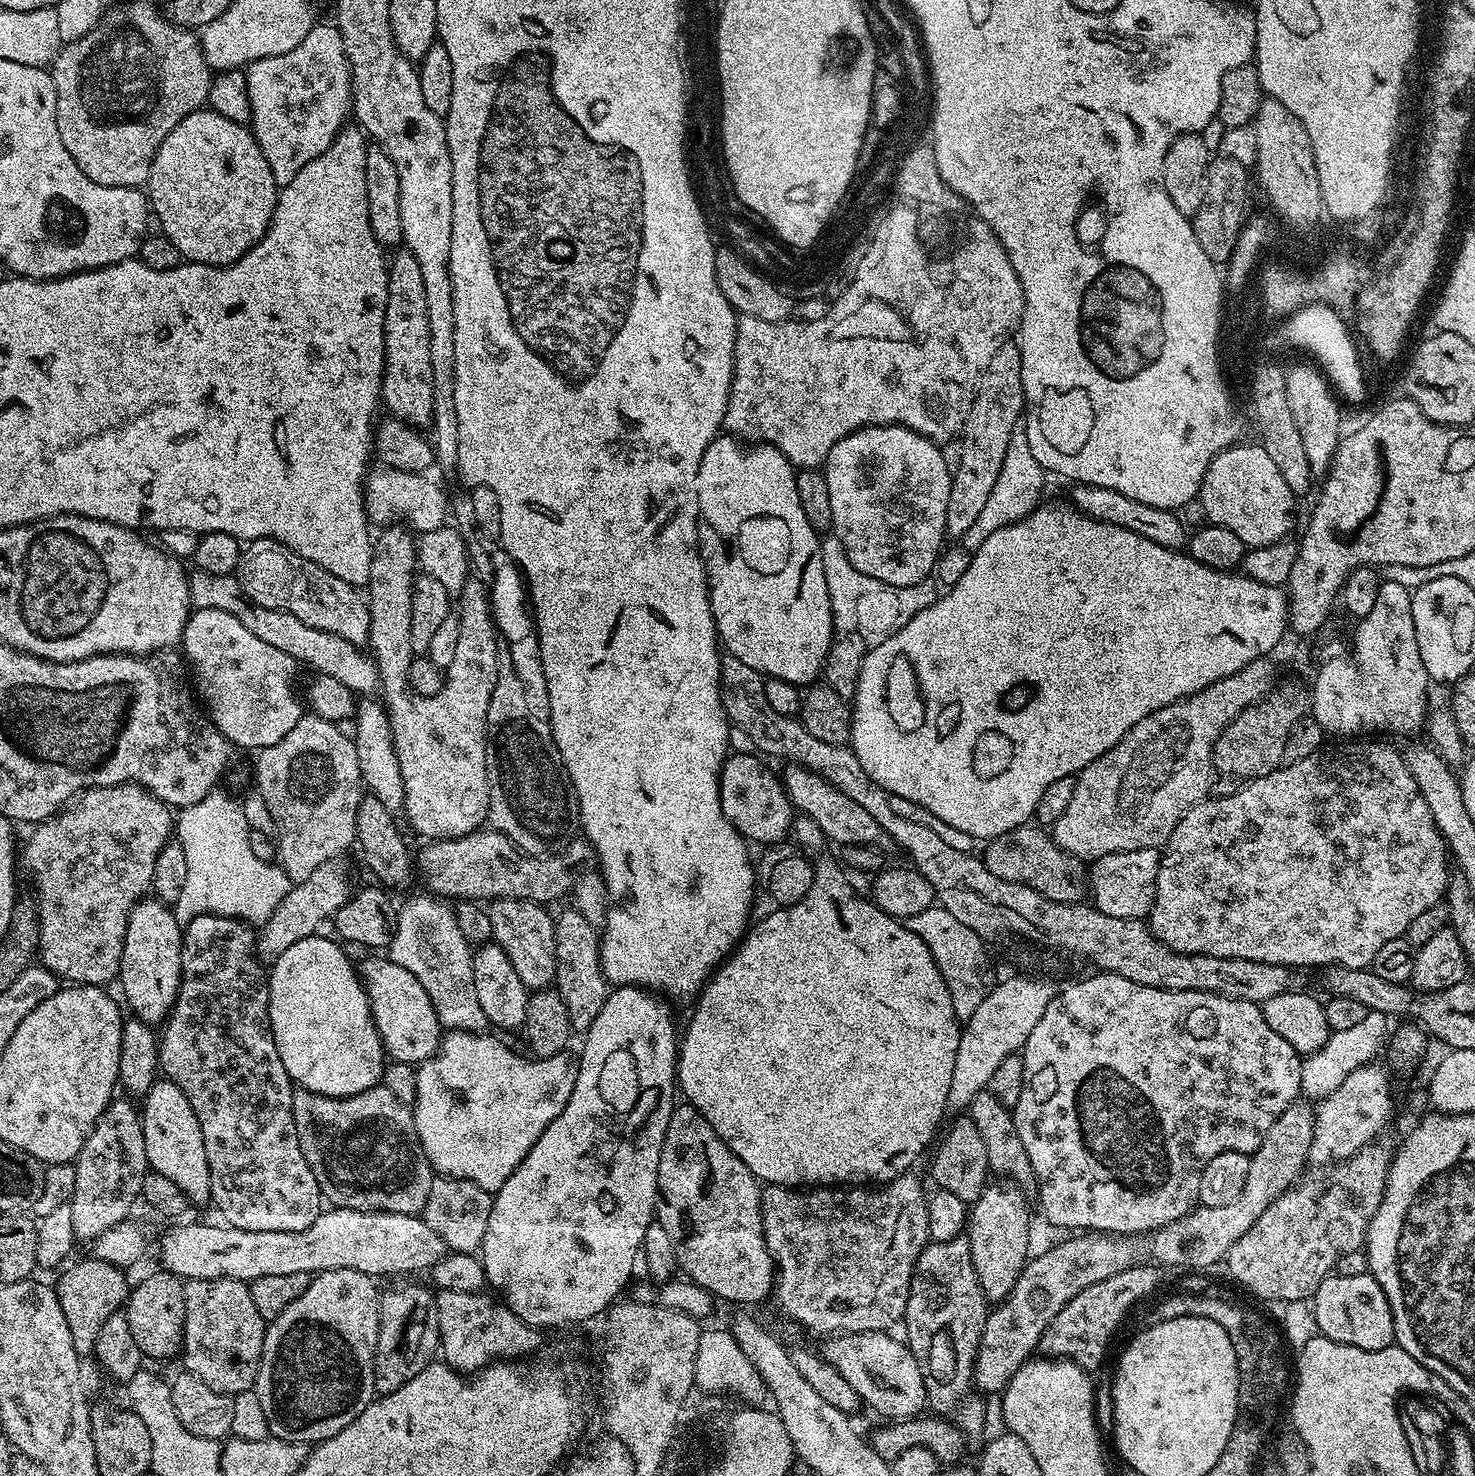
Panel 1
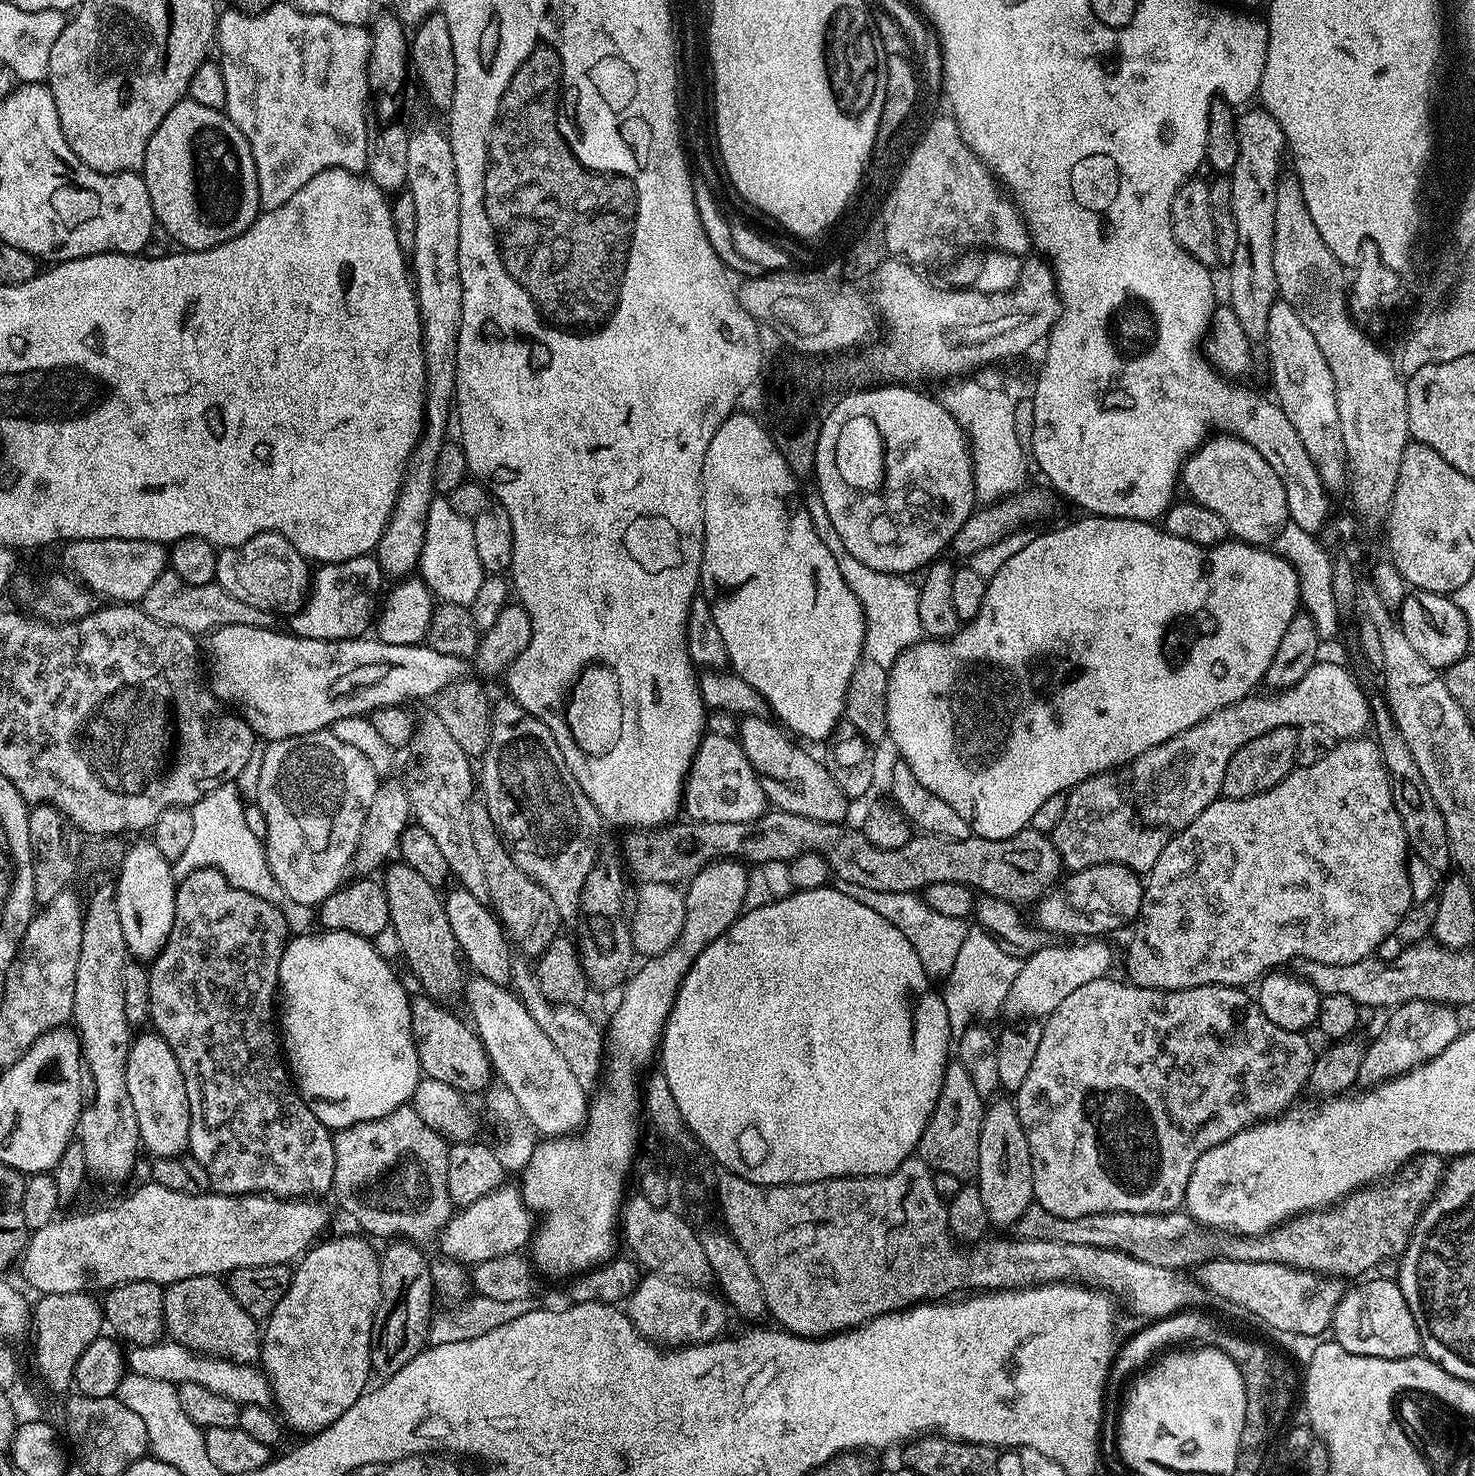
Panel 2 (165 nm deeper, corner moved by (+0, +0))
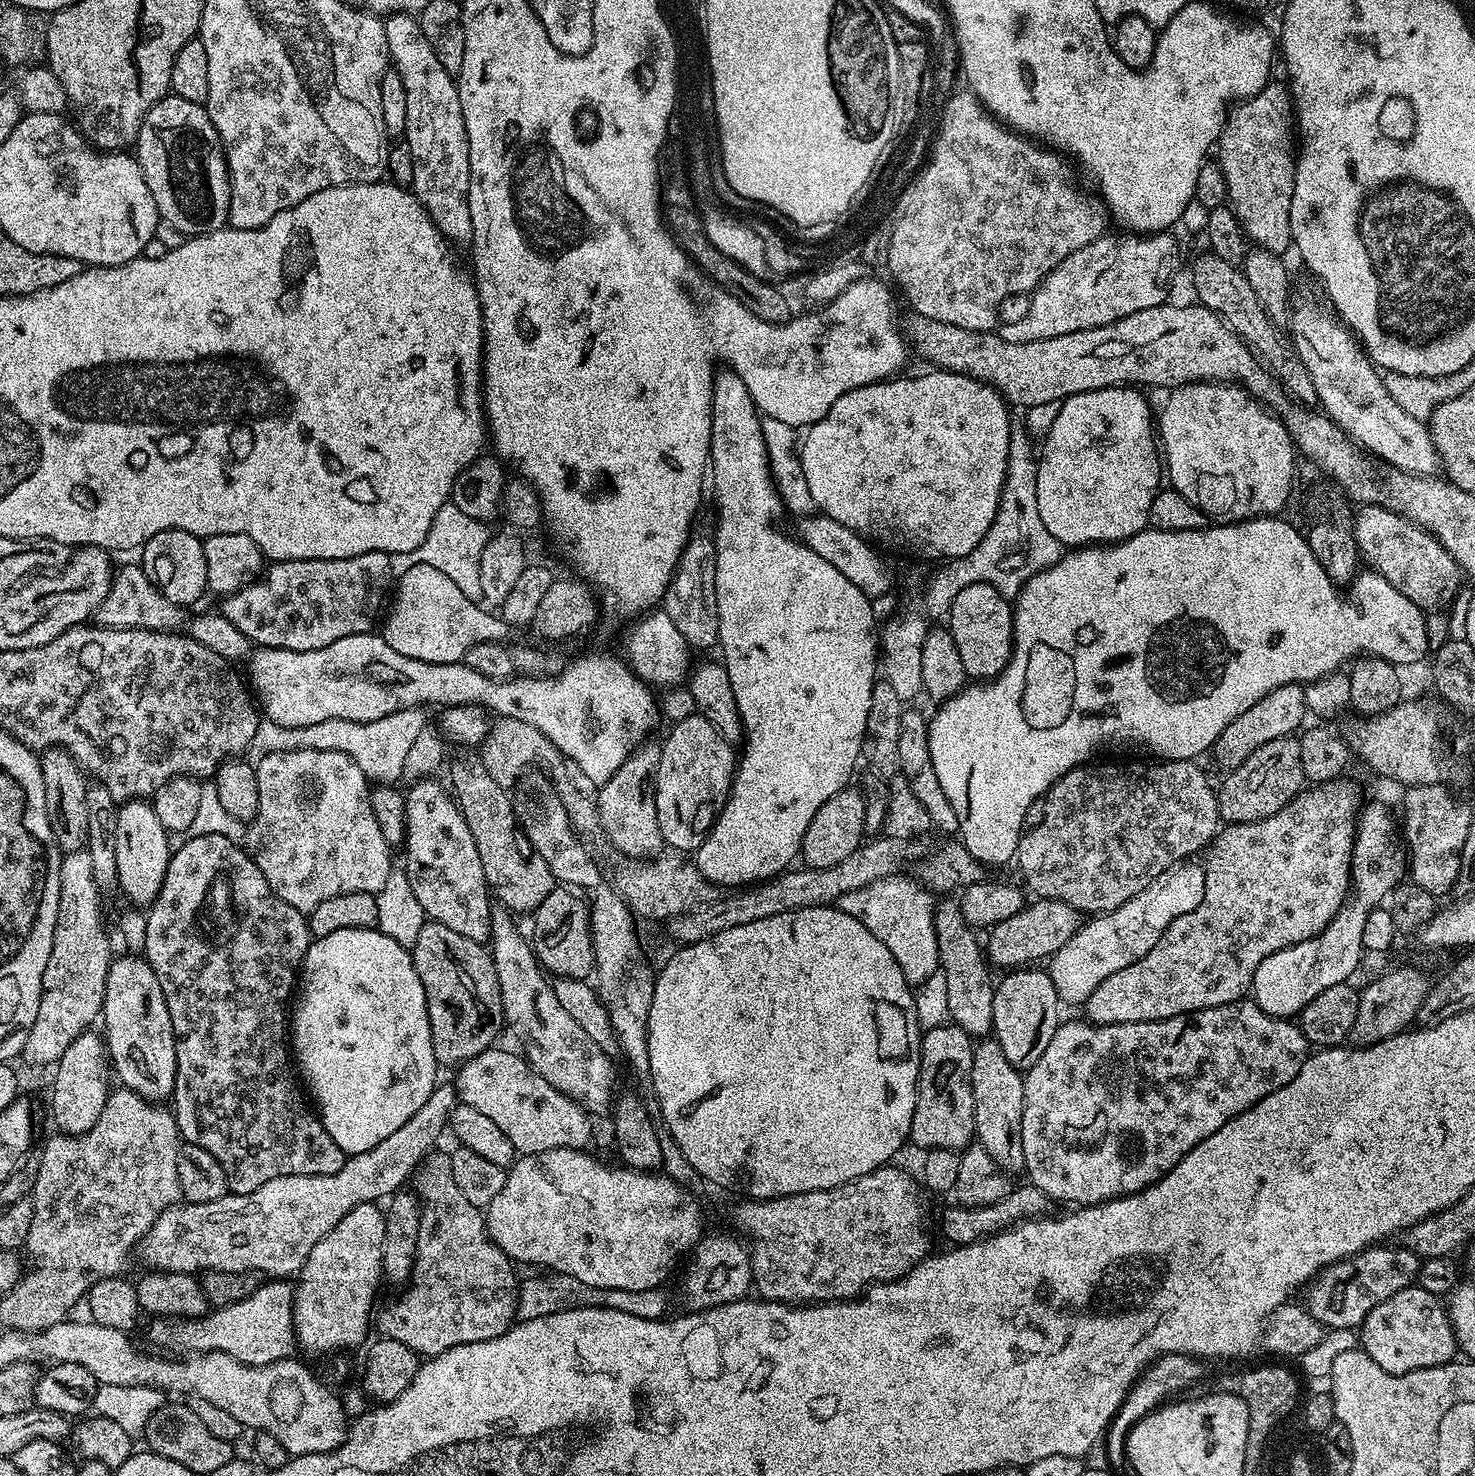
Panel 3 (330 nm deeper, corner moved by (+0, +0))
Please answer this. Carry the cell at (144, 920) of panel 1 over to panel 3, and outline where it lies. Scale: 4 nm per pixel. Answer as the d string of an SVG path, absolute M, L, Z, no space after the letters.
M130 800L121 803L116 809L116 883L119 891L125 892L136 906L148 906L162 890L162 882L168 869L168 848L170 834L158 822L151 803L143 800Z

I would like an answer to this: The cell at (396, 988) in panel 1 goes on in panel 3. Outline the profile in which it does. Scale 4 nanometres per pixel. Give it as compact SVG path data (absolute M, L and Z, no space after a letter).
M490 1047L455 1069L459 1103L478 1110L478 1114L486 1114L486 1118L491 1118L502 1129L502 1134L510 1138L517 1153L525 1156L537 1156L539 1152L555 1148L587 1149L589 1147L587 1144L592 1140L593 1117L585 1107L578 1100L569 1097L562 1089L556 1089L550 1082L546 1082L542 1075L531 1068L523 1055L516 1053L515 1056L514 1053L500 1047Z

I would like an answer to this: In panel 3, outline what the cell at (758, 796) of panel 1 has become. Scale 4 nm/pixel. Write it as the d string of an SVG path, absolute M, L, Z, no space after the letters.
M699 714L673 723L668 737L660 744L660 760L656 763L656 809L658 810L658 826L669 849L680 854L692 854L700 847L709 830L720 815L720 809L728 801L728 792L732 789L732 777L735 775L738 756L733 745L724 741L722 734L706 722Z

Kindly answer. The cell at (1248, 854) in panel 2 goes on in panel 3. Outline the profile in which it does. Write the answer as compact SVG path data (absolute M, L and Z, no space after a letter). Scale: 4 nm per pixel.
M1337 778L1326 784L1305 787L1300 795L1293 797L1284 808L1275 812L1273 816L1262 818L1258 822L1228 824L1221 827L1215 839L1207 845L1208 857L1202 860L1205 872L1205 894L1202 896L1202 902L1199 902L1198 906L1189 912L1175 917L1168 924L1168 929L1158 938L1158 942L1154 942L1154 948L1141 960L1126 966L1126 970L1118 970L1114 974L1110 974L1110 978L1101 982L1098 990L1094 990L1094 994L1090 994L1090 998L1086 1001L1087 1019L1094 1024L1150 1022L1151 1020L1174 1018L1178 1014L1186 1014L1187 1012L1197 1012L1203 1008L1233 1004L1235 1000L1243 1000L1249 995L1254 970L1258 970L1258 966L1267 956L1283 948L1294 946L1298 942L1306 942L1317 936L1322 930L1326 930L1326 926L1334 918L1334 914L1338 914L1338 910L1348 899L1352 875L1352 842L1356 839L1356 817L1359 816L1362 807L1359 786L1352 780L1344 779Z

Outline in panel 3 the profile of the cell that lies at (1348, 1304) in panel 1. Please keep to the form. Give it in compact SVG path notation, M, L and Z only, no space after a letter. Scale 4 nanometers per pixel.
M1419 1286L1398 1290L1398 1294L1394 1294L1394 1298L1386 1298L1386 1302L1374 1306L1374 1310L1370 1310L1370 1314L1366 1314L1366 1318L1358 1329L1359 1347L1374 1362L1378 1362L1378 1366L1382 1366L1382 1370L1395 1376L1407 1376L1414 1370L1423 1368L1438 1370L1444 1364L1453 1363L1457 1359L1455 1356L1458 1356L1456 1335L1452 1324L1448 1321L1445 1305L1443 1303L1440 1305L1436 1300L1439 1299L1433 1293Z

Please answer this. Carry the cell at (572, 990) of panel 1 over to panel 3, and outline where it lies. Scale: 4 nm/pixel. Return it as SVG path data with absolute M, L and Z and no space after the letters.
M645 742L629 752L628 757L616 773L605 784L599 785L595 793L596 819L599 831L608 835L608 840L621 853L621 857L630 860L647 861L655 857L665 847L658 826L656 809L656 763L660 760L660 744Z

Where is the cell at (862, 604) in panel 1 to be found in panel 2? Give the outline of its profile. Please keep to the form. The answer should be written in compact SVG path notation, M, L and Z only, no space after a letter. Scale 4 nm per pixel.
M805 491L802 496L804 508L810 514L810 522L818 538L826 542L826 550L834 554L834 562L838 562L838 570L846 581L846 586L850 586L854 598L858 598L864 611L866 622L864 656L870 662L878 662L878 666L889 669L907 648L919 644L922 639L922 620L918 612L920 589L915 583L912 585L908 581L911 579L895 576L889 572L870 570L870 566L858 562L858 558L854 558L854 554L850 554L846 546L842 546L842 538L838 538L838 530L834 530L830 514L826 514L826 502L822 502L819 491L811 491Z

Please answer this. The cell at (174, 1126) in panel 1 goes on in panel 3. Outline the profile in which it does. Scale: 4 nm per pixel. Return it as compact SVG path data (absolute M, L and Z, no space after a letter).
M140 954L117 955L108 965L108 977L104 983L104 1007L102 1009L102 1035L108 1045L108 1058L114 1076L120 1079L123 1087L137 1092L144 1100L168 1102L176 1089L176 1035L170 1022L170 1010L158 986L158 974L148 965L147 959Z

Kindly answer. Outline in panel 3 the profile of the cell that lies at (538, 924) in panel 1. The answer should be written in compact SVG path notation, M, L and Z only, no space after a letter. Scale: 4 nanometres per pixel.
M460 750L456 757L447 765L448 776L452 779L451 787L454 789L454 799L460 808L460 813L466 818L466 826L470 826L470 834L474 834L474 846L478 846L478 858L482 860L482 874L486 878L491 895L496 896L501 905L512 914L518 912L535 913L536 908L550 894L552 889L557 887L558 881L553 878L551 872L539 870L532 872L529 861L521 855L518 846L515 845L515 836L518 833L518 821L514 811L513 797L508 797L509 793L494 778L490 778L490 770L482 762L479 753L474 750Z

